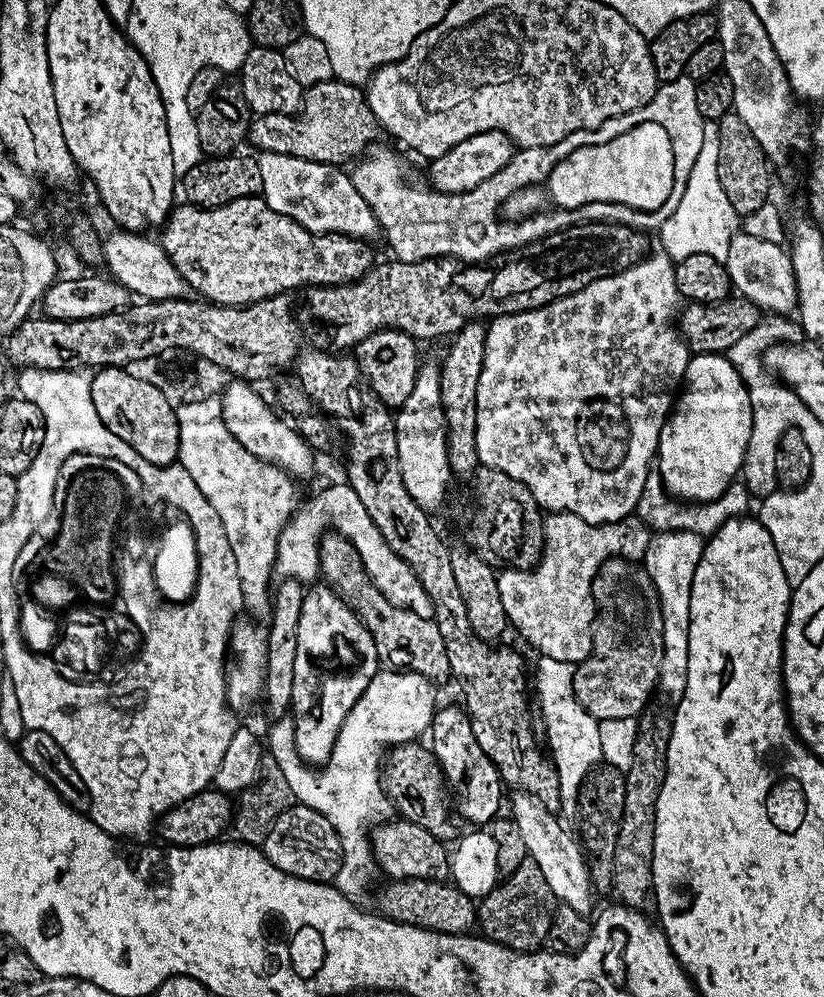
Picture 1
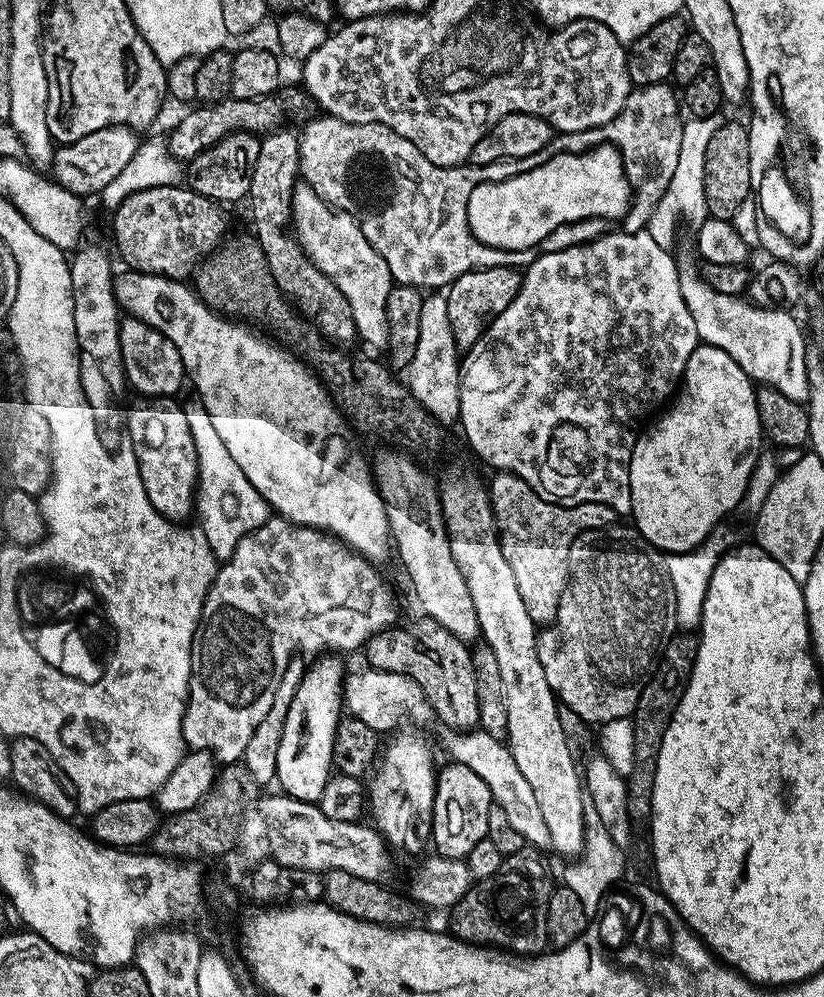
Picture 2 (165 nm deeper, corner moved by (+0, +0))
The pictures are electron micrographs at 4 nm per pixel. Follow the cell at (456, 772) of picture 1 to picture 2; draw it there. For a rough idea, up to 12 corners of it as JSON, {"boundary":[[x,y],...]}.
{"boundary":[[455,762],[436,774],[430,844],[464,860],[487,837],[486,782]]}

